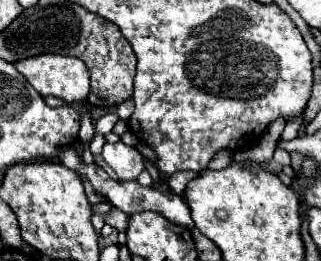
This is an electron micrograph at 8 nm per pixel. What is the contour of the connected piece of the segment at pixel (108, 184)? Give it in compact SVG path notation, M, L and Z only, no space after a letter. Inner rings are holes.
M68 147L58 159L60 159L62 165L66 165L68 169L86 175L88 181L92 183L94 191L100 193L100 195L104 195L104 197L108 197L108 199L114 203L114 207L118 207L118 209L124 211L126 215L134 215L134 213L142 213L142 211L156 211L156 213L160 213L162 217L166 217L168 221L172 221L172 223L176 223L176 225L182 225L182 227L188 227L188 229L194 227L194 221L192 221L192 217L190 217L190 209L188 209L184 197L182 197L182 195L176 195L166 183L158 183L158 185L150 185L150 187L140 187L136 181L114 181L114 179L110 179L110 177L106 175L106 171L100 169L98 165L84 165L82 157L80 157L72 147Z

